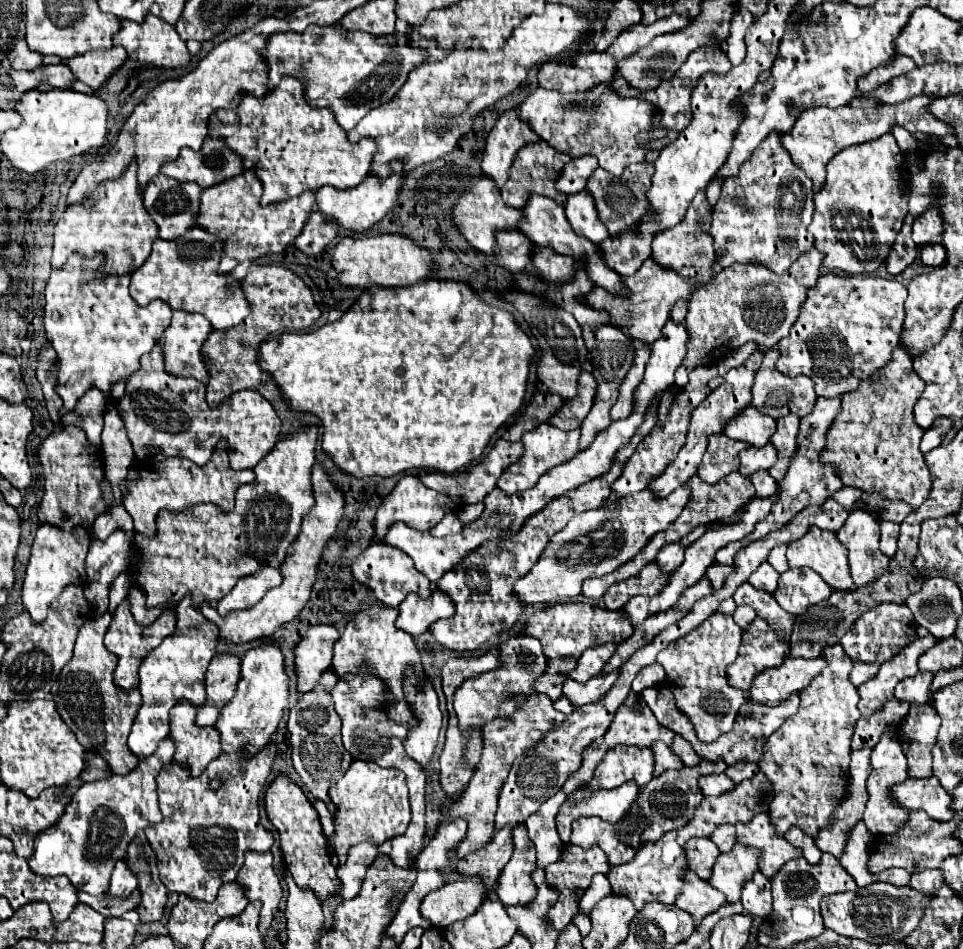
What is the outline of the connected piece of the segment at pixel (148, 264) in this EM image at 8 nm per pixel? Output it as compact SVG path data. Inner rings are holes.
M190 228L186 234L174 240L156 240L152 254L132 274L130 294L138 306L146 306L152 298L168 302L172 310L184 310L188 314L202 314L208 318L214 330L226 330L238 326L248 316L248 302L242 296L242 286L228 274L218 274L222 256L222 244L202 228Z

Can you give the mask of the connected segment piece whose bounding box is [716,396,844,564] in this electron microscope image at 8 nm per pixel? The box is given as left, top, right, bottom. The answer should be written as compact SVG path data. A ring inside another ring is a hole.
M840 396L838 398L818 398L816 400L816 406L812 410L812 414L804 416L800 420L800 430L798 430L798 446L796 446L796 454L792 456L792 462L788 466L788 472L786 472L786 478L780 482L780 494L778 494L778 502L772 506L770 514L756 522L754 530L740 542L730 542L724 550L718 550L716 554L716 562L720 564L732 564L734 556L738 554L738 550L742 550L744 546L764 538L766 534L778 530L780 526L786 526L802 508L808 508L810 504L820 504L824 502L826 498L830 498L836 490L840 490L844 484L840 482L838 474L836 474L836 468L834 466L824 466L820 462L820 450L824 450L824 444L826 444L826 432L832 424L832 420L838 416L840 412Z

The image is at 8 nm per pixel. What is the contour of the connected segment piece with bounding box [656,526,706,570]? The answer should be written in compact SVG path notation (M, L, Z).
M704 526L692 530L692 532L690 532L688 536L684 536L680 542L672 542L672 544L664 546L664 548L660 550L660 554L656 556L656 564L662 566L662 568L666 568L666 570L676 570L676 568L684 562L684 550L686 550L694 540L698 540L698 536L700 536L702 532L706 532Z

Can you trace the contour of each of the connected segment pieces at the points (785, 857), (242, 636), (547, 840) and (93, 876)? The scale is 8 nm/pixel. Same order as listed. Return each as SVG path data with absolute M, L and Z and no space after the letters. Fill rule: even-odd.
M756 814L752 822L736 824L736 840L760 850L758 870L766 878L772 878L788 860L800 856L800 850L796 850L784 838L776 836L770 814Z
M318 464L312 468L312 486L314 486L312 488L314 506L312 506L312 510L308 510L308 514L304 514L302 530L300 530L298 538L292 542L292 546L288 548L288 556L284 558L284 562L280 566L282 584L272 588L266 594L266 598L260 600L256 606L252 606L248 610L234 610L224 618L208 602L202 602L196 606L196 610L200 610L210 622L216 622L216 626L220 630L220 640L224 640L228 644L240 644L240 642L254 642L254 640L270 638L282 624L292 622L298 616L298 612L304 608L304 604L308 602L312 586L316 582L320 554L322 554L326 542L330 540L330 536L334 534L336 524L340 522L342 512L344 512L344 496L334 488L334 484L330 484L328 474Z
M560 790L558 794L548 798L540 806L538 812L534 812L532 816L526 818L526 828L528 828L530 840L536 846L540 868L554 864L560 856L562 846L564 846L558 838L558 832L556 832L556 812L564 800L566 800L566 794Z
M164 738L158 750L142 760L126 776L110 776L108 780L88 782L78 788L66 806L60 820L38 832L34 840L34 854L28 858L28 866L40 876L64 874L78 892L104 898L114 864L126 856L126 848L138 830L156 826L162 818L156 794L156 776L162 764L172 762L174 742Z

